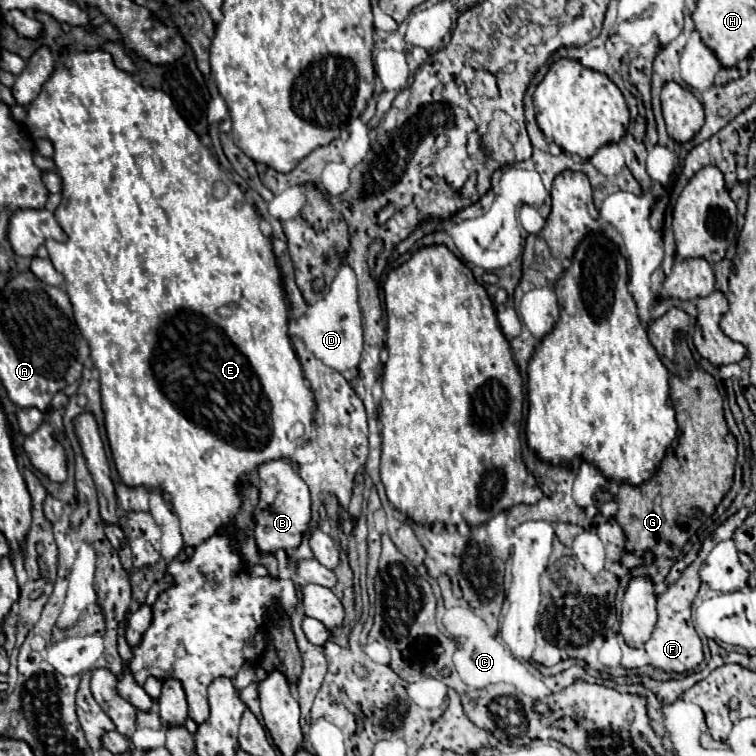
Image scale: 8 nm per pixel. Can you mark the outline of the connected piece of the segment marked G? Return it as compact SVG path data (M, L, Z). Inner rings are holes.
M681 309L667 311L647 329L651 345L657 349L671 375L669 391L679 417L679 437L647 483L639 487L623 483L619 487L619 511L615 515L615 521L621 525L635 551L653 551L655 557L667 559L677 559L689 537L715 513L715 507L731 489L737 457L737 441L725 425L723 399L717 391L717 383L693 359L687 345L687 331L689 317Z

